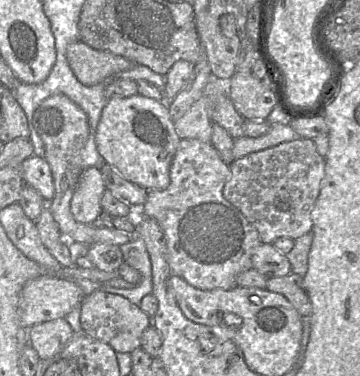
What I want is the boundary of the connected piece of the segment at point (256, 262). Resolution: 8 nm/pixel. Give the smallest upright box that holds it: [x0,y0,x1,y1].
[251,244,291,279]

